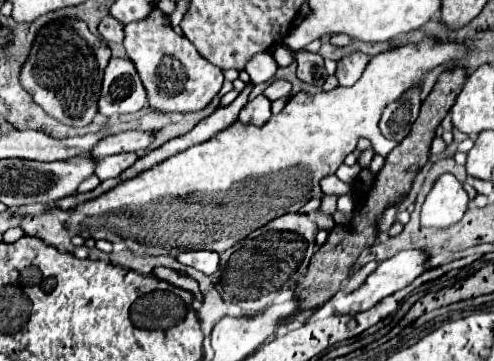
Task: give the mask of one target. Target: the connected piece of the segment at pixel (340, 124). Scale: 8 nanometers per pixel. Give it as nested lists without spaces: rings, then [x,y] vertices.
[[[424,36],[418,44],[396,46],[386,52],[372,56],[368,62],[362,78],[350,88],[334,88],[330,92],[298,92],[290,96],[288,104],[278,116],[272,116],[266,126],[244,126],[240,122],[232,124],[224,132],[216,134],[214,138],[206,140],[204,144],[192,146],[150,170],[138,174],[132,180],[126,180],[108,190],[106,194],[76,206],[70,216],[66,228],[70,234],[80,234],[82,238],[94,240],[110,240],[116,242],[118,238],[124,240],[126,248],[132,252],[142,252],[148,256],[178,256],[188,250],[214,250],[224,252],[250,232],[266,226],[270,220],[286,214],[298,212],[310,198],[322,194],[320,180],[328,174],[334,174],[344,158],[354,152],[358,138],[368,138],[376,150],[384,158],[390,150],[397,146],[397,142],[383,137],[378,122],[382,110],[398,100],[406,90],[414,86],[422,86],[424,76],[434,68],[452,62],[456,58],[466,58],[470,48],[462,42],[442,42],[436,36]]]

